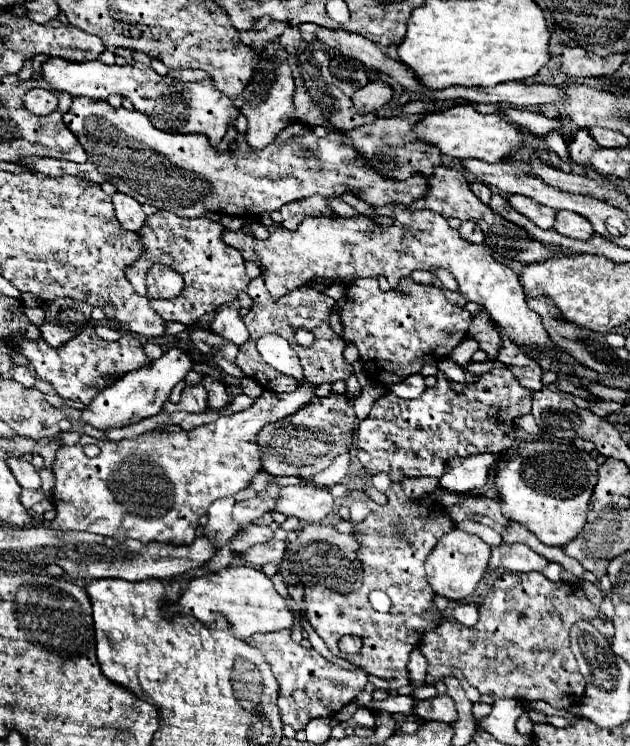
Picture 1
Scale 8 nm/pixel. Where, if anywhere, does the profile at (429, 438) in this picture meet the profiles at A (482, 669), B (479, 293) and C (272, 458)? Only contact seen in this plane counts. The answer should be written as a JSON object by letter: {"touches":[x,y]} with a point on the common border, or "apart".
{"A":"apart","B":"apart","C":{"touches":[354,434]}}

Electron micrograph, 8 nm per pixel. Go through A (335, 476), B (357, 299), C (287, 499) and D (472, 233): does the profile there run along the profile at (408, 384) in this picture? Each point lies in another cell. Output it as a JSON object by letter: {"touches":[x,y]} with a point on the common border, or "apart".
{"A":"apart","B":{"touches":[403,379]},"C":"apart","D":"apart"}

